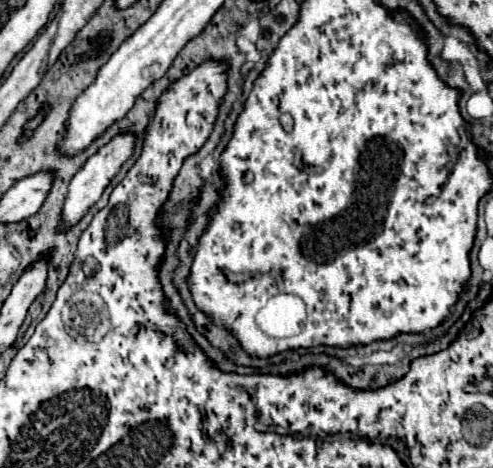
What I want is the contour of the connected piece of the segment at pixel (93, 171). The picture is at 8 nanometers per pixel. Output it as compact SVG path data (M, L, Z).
M129 133L117 135L117 137L113 137L103 149L99 149L99 151L77 171L77 175L71 179L69 191L67 191L67 195L65 195L59 231L65 233L69 227L77 225L77 223L87 215L87 211L89 211L89 209L97 203L97 199L101 197L103 189L109 185L109 181L111 181L111 179L115 177L115 173L121 169L121 165L131 157L133 145L135 145L135 137L133 137L133 135L129 135Z

